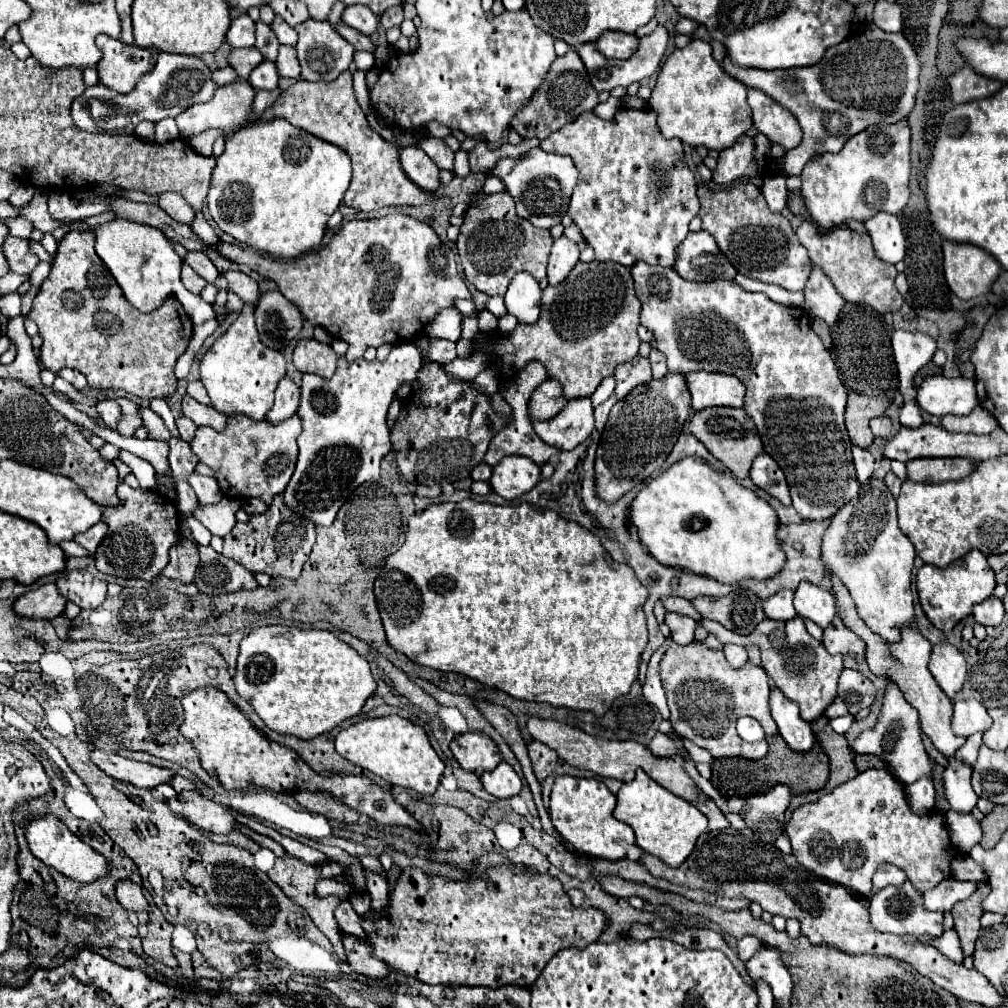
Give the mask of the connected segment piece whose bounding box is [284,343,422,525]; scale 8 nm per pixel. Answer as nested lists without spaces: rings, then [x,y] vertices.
[[[402,343],[392,347],[386,361],[346,361],[338,357],[332,379],[318,375],[302,377],[298,415],[304,429],[298,437],[300,455],[296,471],[284,491],[284,501],[292,511],[308,515],[316,525],[330,525],[356,487],[366,481],[378,481],[380,461],[392,449],[386,413],[398,389],[416,381],[420,367],[420,351],[412,343]]]

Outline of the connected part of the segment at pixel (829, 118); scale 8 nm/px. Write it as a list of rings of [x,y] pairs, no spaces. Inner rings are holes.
[[[876,25],[834,45],[820,63],[810,67],[784,71],[746,69],[734,65],[730,55],[724,57],[722,67],[746,87],[770,95],[800,121],[804,139],[794,151],[786,153],[786,175],[800,175],[814,155],[838,153],[850,137],[874,123],[898,123],[906,119],[916,101],[920,75],[920,61],[908,39],[902,33],[886,33]]]

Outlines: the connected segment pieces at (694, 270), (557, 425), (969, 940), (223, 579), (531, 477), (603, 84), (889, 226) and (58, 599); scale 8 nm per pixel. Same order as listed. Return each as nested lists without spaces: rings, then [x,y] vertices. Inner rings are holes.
[[[706,231],[688,233],[680,247],[682,249],[674,269],[688,281],[704,283],[716,279],[734,279],[738,273],[726,255],[718,249],[714,237],[710,237]]]
[[[588,397],[584,399],[570,399],[568,405],[550,421],[534,421],[534,431],[542,441],[570,451],[580,445],[594,429],[594,415],[592,403]]]
[[[980,883],[978,891],[974,895],[956,903],[954,909],[952,909],[954,929],[960,935],[960,943],[965,957],[973,956],[975,952],[976,937],[978,937],[978,931],[980,931],[980,917],[984,913],[982,897],[986,897],[988,893],[990,893],[990,885]]]
[[[200,547],[200,567],[196,571],[196,587],[206,595],[234,593],[240,589],[256,589],[254,575],[234,559],[218,555],[212,547]]]
[[[520,455],[502,457],[502,461],[492,469],[490,487],[496,495],[504,499],[516,499],[528,493],[540,481],[540,467],[530,459]]]
[[[658,25],[654,33],[650,33],[650,35],[646,35],[646,37],[640,39],[638,51],[630,59],[626,59],[626,61],[604,57],[598,49],[594,49],[592,43],[582,43],[582,45],[578,45],[574,49],[576,49],[576,53],[580,53],[582,63],[584,63],[586,71],[588,71],[588,77],[590,77],[590,83],[594,85],[594,89],[596,91],[610,91],[610,89],[614,89],[618,85],[628,87],[634,81],[644,81],[654,71],[658,71],[658,67],[662,65],[664,53],[666,53],[666,45],[668,45],[668,31],[662,25]]]
[[[876,213],[868,219],[862,219],[868,235],[872,237],[874,253],[884,263],[896,265],[906,255],[906,243],[902,235],[902,225],[898,217],[888,213]]]
[[[46,583],[34,591],[24,593],[16,603],[14,603],[14,611],[22,617],[30,617],[30,619],[54,619],[58,615],[64,613],[66,601],[56,583]]]

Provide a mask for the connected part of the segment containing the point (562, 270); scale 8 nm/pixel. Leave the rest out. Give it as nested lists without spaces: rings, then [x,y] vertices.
[[[564,235],[556,239],[548,261],[548,283],[558,285],[560,281],[564,281],[566,275],[572,271],[572,267],[578,263],[578,259],[580,259],[580,251],[574,241],[570,241]]]

